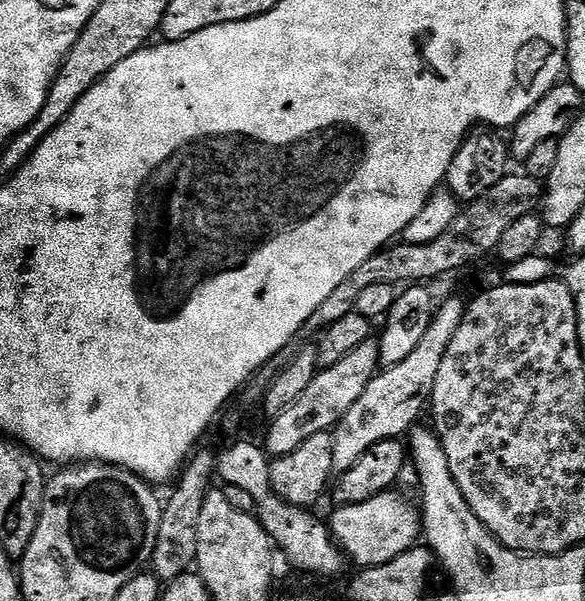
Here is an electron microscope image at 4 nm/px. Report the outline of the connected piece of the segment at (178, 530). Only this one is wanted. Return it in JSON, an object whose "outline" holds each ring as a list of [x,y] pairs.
{"outline":[[[193,451],[190,459],[187,461],[186,467],[183,469],[182,475],[175,481],[174,487],[176,489],[169,494],[168,500],[166,496],[160,509],[158,538],[154,542],[154,554],[150,561],[150,568],[162,582],[177,580],[182,573],[189,571],[196,563],[196,555],[198,554],[198,518],[202,514],[202,502],[207,498],[210,489],[213,487],[212,480],[214,481],[214,477],[216,476],[217,458],[215,451],[200,451]]]}

